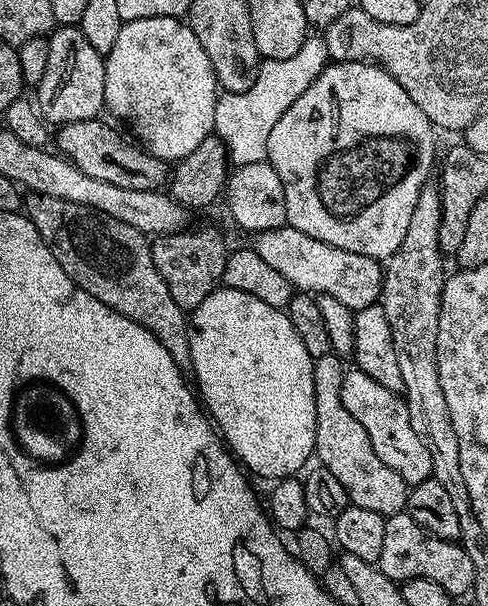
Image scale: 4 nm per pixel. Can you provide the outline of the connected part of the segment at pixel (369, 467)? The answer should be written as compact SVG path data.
M327 354L315 359L312 364L314 372L314 412L316 413L316 448L315 457L319 465L325 466L333 476L346 488L349 503L358 508L370 508L370 512L378 512L385 516L399 514L408 505L409 486L389 468L382 464L378 452L374 452L374 444L370 444L370 436L366 436L366 428L350 416L346 404L342 404L342 380L346 369L345 359L336 354Z

